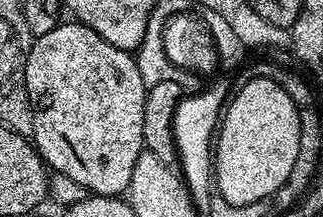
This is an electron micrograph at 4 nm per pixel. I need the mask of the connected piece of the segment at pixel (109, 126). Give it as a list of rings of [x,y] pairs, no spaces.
[[[60,23],[56,29],[49,31],[49,35],[41,35],[31,42],[31,50],[27,56],[21,82],[22,88],[27,90],[29,103],[33,107],[31,137],[36,149],[45,149],[45,155],[51,155],[51,151],[57,151],[59,159],[69,159],[73,165],[70,178],[73,179],[73,183],[81,183],[81,187],[85,187],[88,194],[96,197],[117,197],[126,194],[127,188],[131,186],[133,166],[137,164],[137,155],[145,152],[143,148],[143,108],[145,107],[148,86],[144,85],[141,79],[138,60],[128,50],[113,47],[113,43],[105,43],[105,39],[101,39],[101,35],[97,35],[97,31],[93,31],[88,25],[70,24]]]

